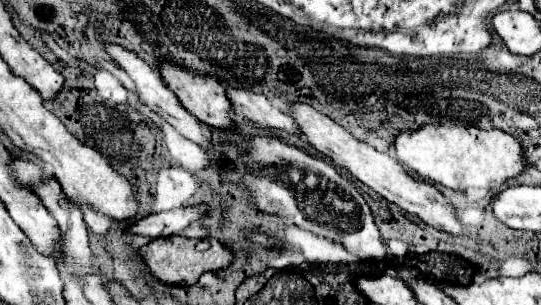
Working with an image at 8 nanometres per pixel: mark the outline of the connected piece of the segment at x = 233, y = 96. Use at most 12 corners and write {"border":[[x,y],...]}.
{"border":[[225,86],[235,112],[263,128],[299,134],[297,124],[263,94]]}

